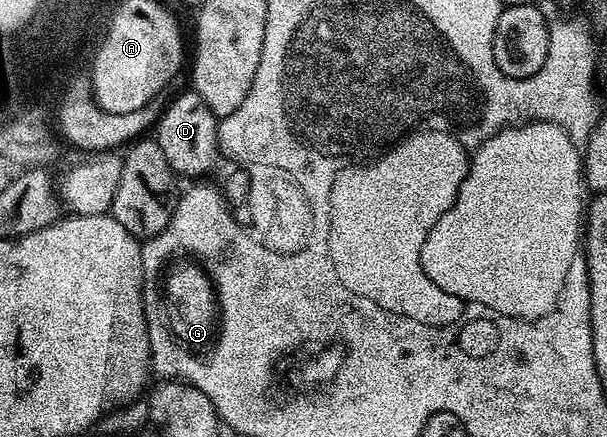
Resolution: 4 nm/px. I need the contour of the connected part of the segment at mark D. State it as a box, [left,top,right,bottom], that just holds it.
[155,93,223,178]

